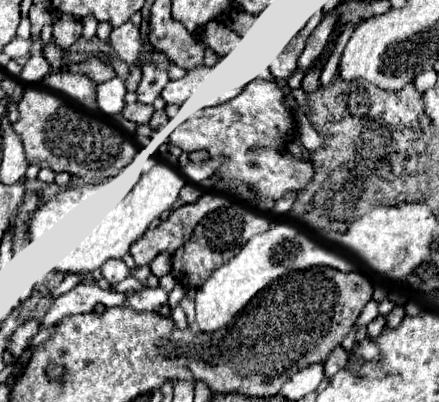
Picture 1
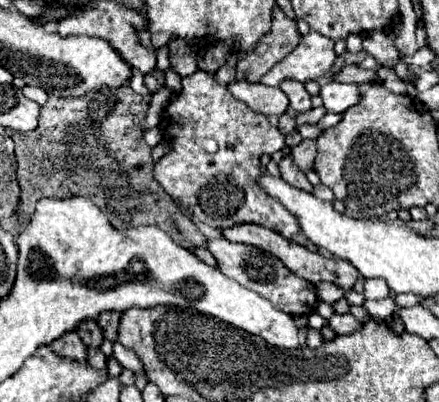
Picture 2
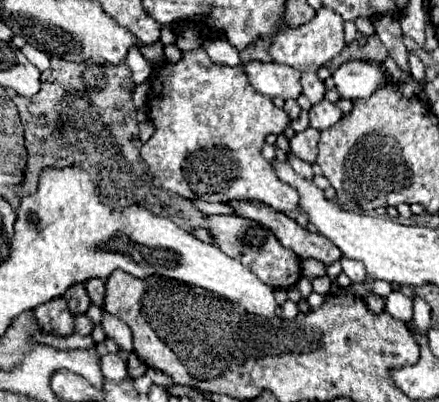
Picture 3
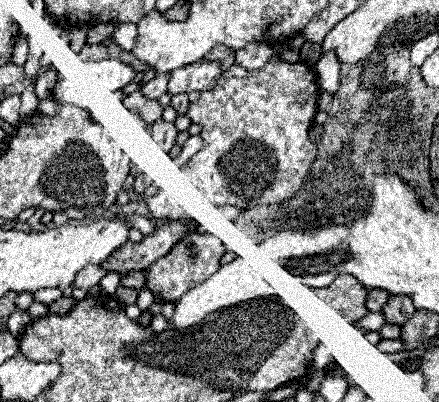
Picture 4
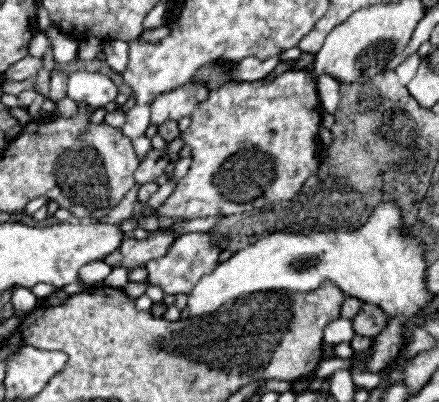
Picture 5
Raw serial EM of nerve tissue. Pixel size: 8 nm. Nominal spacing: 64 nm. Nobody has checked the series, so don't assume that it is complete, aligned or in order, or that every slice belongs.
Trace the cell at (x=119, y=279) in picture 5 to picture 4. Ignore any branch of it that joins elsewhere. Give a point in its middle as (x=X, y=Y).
(x=110, y=283)

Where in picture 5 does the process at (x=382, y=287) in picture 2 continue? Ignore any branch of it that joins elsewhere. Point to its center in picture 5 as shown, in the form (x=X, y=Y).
(x=94, y=274)

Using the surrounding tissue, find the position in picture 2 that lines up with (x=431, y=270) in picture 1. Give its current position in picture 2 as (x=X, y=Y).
(x=32, y=262)

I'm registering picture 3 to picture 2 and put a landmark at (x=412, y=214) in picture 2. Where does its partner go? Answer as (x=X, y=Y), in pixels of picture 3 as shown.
(x=398, y=209)

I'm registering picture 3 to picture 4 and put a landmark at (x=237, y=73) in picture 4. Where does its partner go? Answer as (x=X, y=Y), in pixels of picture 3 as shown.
(x=233, y=75)

